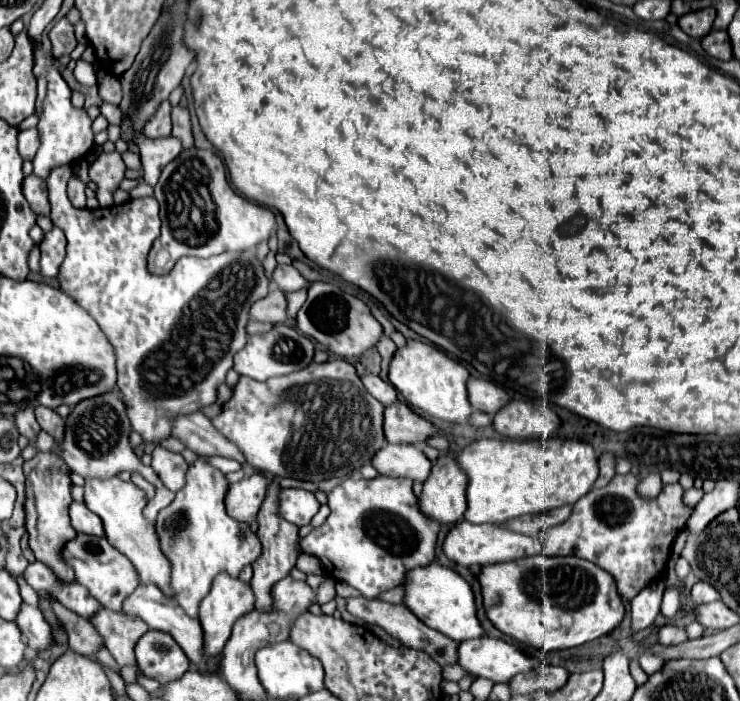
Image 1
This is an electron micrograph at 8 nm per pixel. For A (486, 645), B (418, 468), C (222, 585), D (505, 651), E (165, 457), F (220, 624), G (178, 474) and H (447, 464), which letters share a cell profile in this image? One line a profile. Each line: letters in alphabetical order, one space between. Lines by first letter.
A D
B
C F
E G
H

